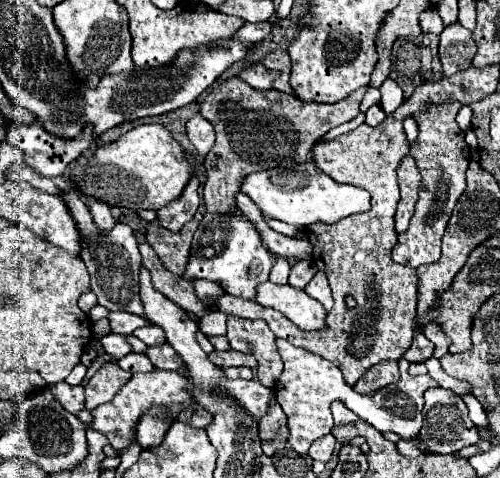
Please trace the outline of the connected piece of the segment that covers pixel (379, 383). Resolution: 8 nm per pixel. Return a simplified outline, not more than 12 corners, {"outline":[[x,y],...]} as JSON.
{"outline":[[398,361],[370,367],[354,385],[372,393],[400,379]]}

